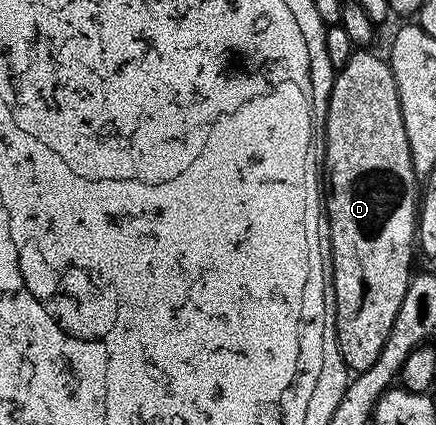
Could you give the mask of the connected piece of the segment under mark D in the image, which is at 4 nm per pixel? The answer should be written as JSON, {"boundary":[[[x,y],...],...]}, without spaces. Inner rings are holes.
{"boundary":[[[358,49],[354,56],[335,74],[334,84],[330,90],[330,100],[326,110],[326,126],[324,128],[324,171],[330,174],[330,191],[324,195],[324,219],[328,224],[328,263],[332,268],[332,306],[334,309],[334,335],[338,339],[338,352],[351,372],[357,373],[372,369],[376,357],[380,357],[380,349],[384,349],[384,341],[388,341],[388,333],[392,333],[392,321],[396,321],[396,313],[400,313],[400,301],[404,301],[404,293],[412,278],[410,262],[416,256],[416,236],[418,233],[418,200],[420,198],[420,176],[412,169],[412,153],[408,149],[408,133],[404,133],[404,117],[400,113],[400,97],[396,89],[396,81],[392,77],[392,69],[385,58],[373,55],[373,50]]]}

